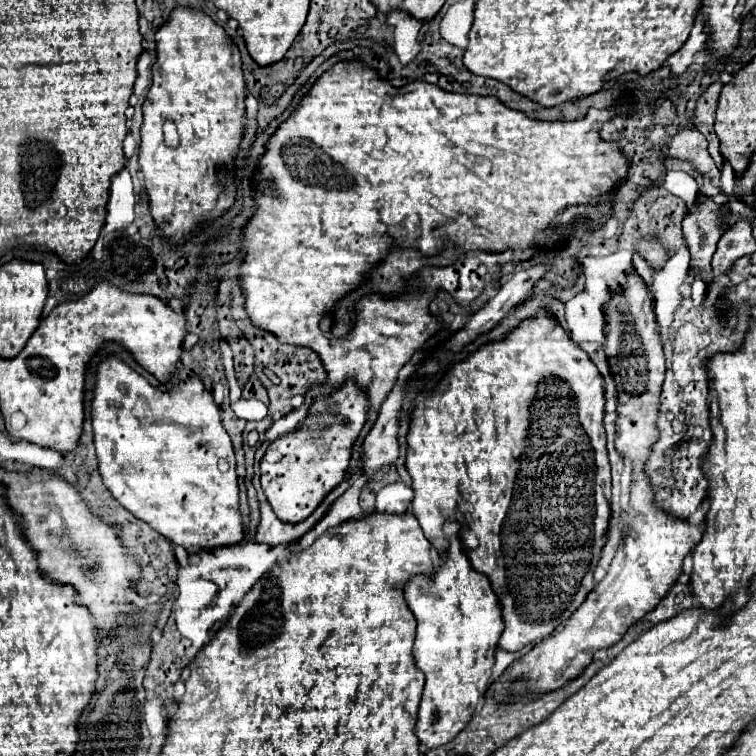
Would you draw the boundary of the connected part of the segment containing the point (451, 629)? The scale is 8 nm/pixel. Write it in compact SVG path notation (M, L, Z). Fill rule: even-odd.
M447 522L449 552L433 576L415 576L405 586L405 600L417 618L413 656L425 672L425 690L417 712L415 734L427 748L451 742L471 720L479 698L487 692L495 664L497 640L503 632L501 608L487 576L475 572L459 542L459 524Z

